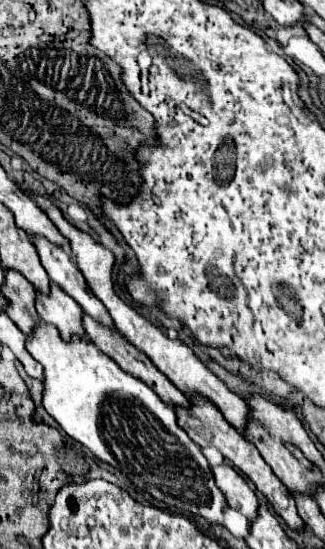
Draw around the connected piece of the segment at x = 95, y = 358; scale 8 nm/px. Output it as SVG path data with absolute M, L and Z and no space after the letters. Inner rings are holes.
M40 323L34 329L34 335L26 339L26 349L30 355L44 367L44 407L58 421L58 425L86 449L90 449L100 461L118 469L128 481L150 493L154 499L164 501L166 505L188 505L188 511L204 517L210 523L222 525L226 497L218 491L210 465L202 449L178 427L176 411L166 405L146 383L124 373L108 355L98 351L90 341L80 341L72 337L64 341L56 327Z

